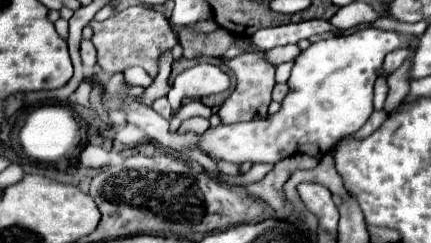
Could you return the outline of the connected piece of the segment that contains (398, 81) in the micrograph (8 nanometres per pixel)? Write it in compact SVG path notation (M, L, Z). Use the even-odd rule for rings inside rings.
M414 53L406 59L406 63L396 69L394 73L390 73L386 77L386 83L388 83L388 95L386 95L386 103L384 103L384 111L390 113L394 111L394 107L400 105L400 101L404 99L404 93L408 93L408 67L412 64L412 57Z

